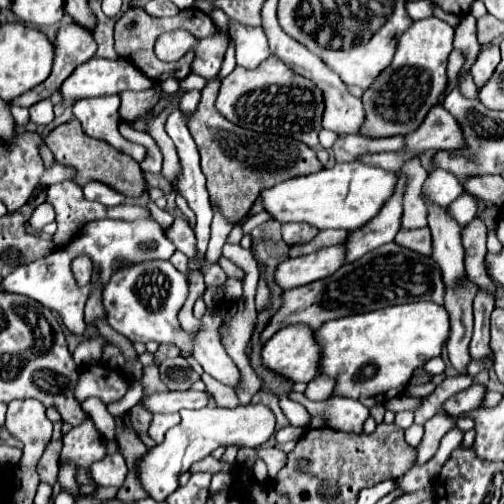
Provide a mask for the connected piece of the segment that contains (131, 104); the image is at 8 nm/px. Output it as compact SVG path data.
M155 89L149 91L123 91L121 93L121 105L119 105L119 119L125 123L137 121L139 117L145 117L151 107L159 101L159 93Z

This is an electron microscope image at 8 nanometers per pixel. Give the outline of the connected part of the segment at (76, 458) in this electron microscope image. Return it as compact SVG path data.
M89 419L79 427L73 427L63 435L63 451L61 451L61 469L59 483L69 493L77 493L77 467L89 469L91 463L105 457L105 437L97 431L95 423Z

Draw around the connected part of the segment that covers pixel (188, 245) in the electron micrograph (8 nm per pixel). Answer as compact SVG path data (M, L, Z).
M177 217L173 227L167 231L167 237L175 243L175 247L185 253L187 257L193 257L195 255L195 235L193 235L193 229L191 225L183 219L183 217Z

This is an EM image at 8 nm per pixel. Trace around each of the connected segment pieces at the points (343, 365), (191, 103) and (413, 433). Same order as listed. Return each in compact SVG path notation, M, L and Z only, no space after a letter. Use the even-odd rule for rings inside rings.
M427 301L335 319L315 331L315 339L321 345L319 371L337 379L333 395L359 399L365 407L373 407L379 403L379 397L393 399L403 393L415 369L441 355L449 331L447 309Z
M189 91L189 93L185 93L183 97L181 97L181 101L179 101L179 111L181 111L181 115L185 117L185 119L189 119L193 113L195 113L195 109L197 109L197 105L199 105L199 91Z
M411 425L407 431L405 431L405 439L411 447L419 447L421 439L423 439L423 427L421 425Z

